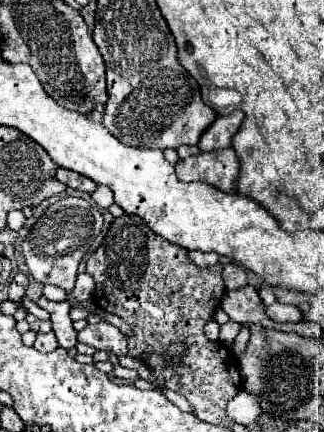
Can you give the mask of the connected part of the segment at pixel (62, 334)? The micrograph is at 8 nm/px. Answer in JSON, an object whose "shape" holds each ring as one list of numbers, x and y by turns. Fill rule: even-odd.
{"shape":[[39,298,35,302,37,306,45,308,49,314,51,314,51,324,53,324,53,332,59,340,59,346,69,350,69,348,75,348,77,346,77,332,73,330,73,322,69,318,69,310,71,310,71,304,65,300,65,302,59,302,59,304,51,304,47,298]]}

